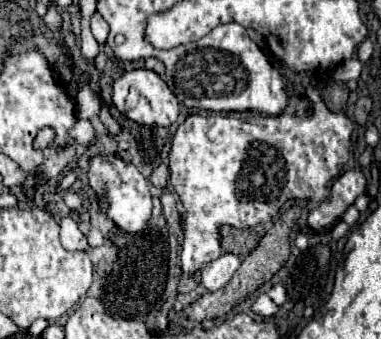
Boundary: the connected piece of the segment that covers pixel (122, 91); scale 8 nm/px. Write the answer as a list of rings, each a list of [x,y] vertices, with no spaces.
[[[137,68],[137,70],[127,70],[123,72],[115,82],[113,82],[113,94],[111,94],[113,106],[125,114],[127,118],[135,120],[137,124],[149,124],[149,126],[171,126],[177,116],[179,116],[179,102],[175,94],[169,90],[165,80],[155,74],[153,70]]]

